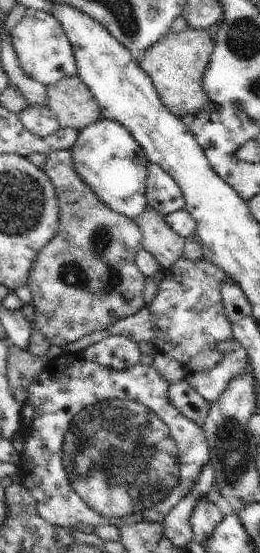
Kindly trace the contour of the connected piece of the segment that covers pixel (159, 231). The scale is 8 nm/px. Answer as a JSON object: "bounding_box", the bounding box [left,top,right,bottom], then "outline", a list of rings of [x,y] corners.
{"bounding_box":[132,206,186,270],"outline":[[[147,206],[132,220],[141,230],[141,248],[147,250],[161,267],[167,270],[181,259],[186,239],[166,224],[165,215]]]}

